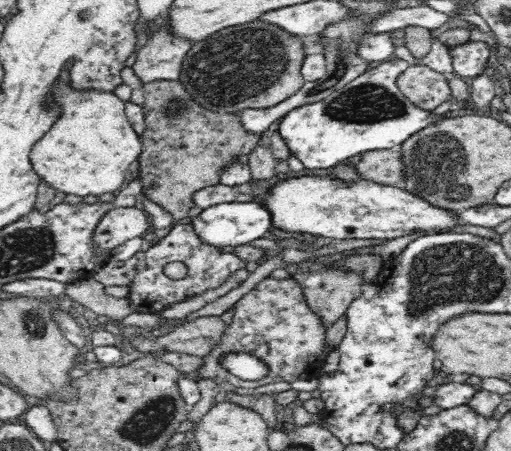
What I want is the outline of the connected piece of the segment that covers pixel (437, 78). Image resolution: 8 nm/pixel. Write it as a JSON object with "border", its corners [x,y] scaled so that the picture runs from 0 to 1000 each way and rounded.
{"border":[[[802,144],[773,177],[775,191],[804,228],[830,244],[849,244],[863,226],[886,215],[873,188],[871,164],[834,144]]]}

